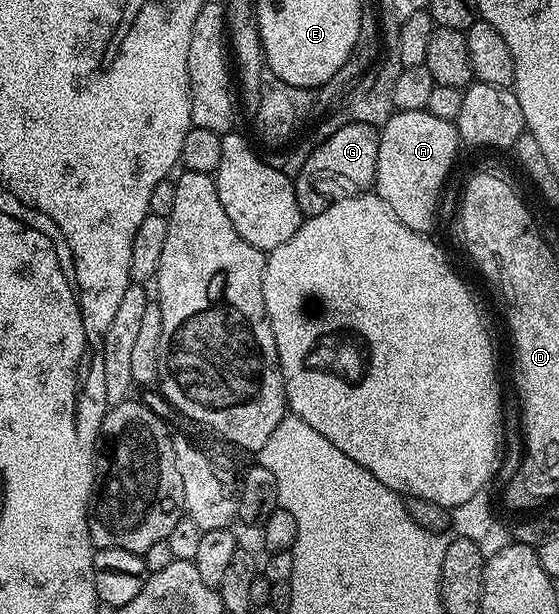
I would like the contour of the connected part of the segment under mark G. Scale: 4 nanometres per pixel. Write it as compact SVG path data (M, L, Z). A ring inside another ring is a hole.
M346 124L325 142L313 145L306 164L294 175L296 199L305 219L326 212L343 198L354 198L373 189L378 168L380 130L370 124Z

